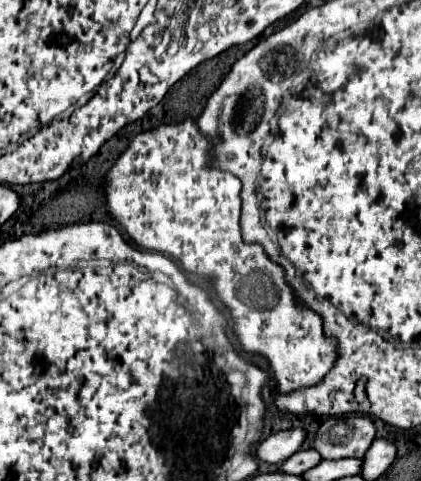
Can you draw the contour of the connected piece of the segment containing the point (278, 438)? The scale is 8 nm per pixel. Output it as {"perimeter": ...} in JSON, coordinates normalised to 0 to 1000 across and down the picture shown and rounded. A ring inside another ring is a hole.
{"perimeter":[[[691,890],[691,894],[658,898],[610,927],[610,948],[629,960],[667,965],[720,927],[724,911],[729,911],[729,898],[720,890]]]}

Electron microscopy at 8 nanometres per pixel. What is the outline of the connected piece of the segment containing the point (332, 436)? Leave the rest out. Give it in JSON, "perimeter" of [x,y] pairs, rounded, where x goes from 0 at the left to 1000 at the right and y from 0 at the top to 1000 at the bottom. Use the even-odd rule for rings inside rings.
{"perimeter":[[[810,865],[772,873],[743,915],[743,931],[767,944],[772,956],[805,952],[862,952],[891,915],[891,881],[876,865]]]}

